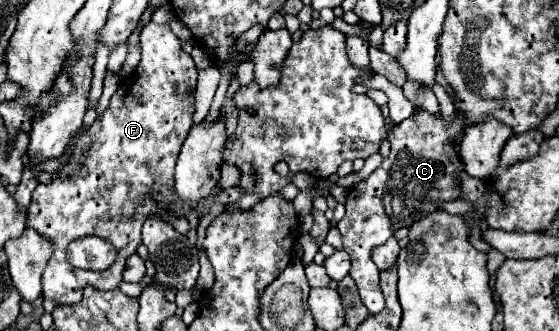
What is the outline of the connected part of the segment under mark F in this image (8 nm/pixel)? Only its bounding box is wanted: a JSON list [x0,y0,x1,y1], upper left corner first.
[28,22,198,304]

